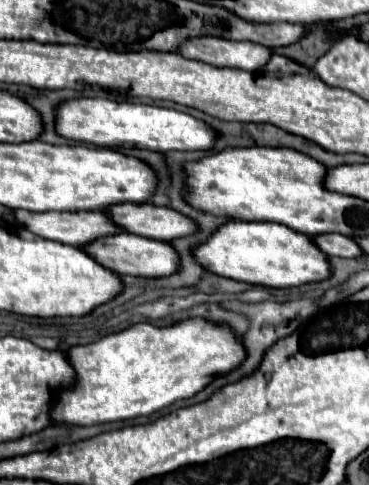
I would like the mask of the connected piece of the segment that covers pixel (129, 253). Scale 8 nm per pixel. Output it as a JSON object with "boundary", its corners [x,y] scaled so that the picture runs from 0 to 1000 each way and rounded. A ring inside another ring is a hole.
{"boundary":[[[328,480],[322,489],[290,489],[290,497],[268,497],[268,505],[247,505],[247,513],[236,518],[252,522],[252,530],[274,546],[317,559],[322,567],[377,567],[420,575],[420,571],[458,571],[491,559],[491,530],[463,501],[355,480]]]}

